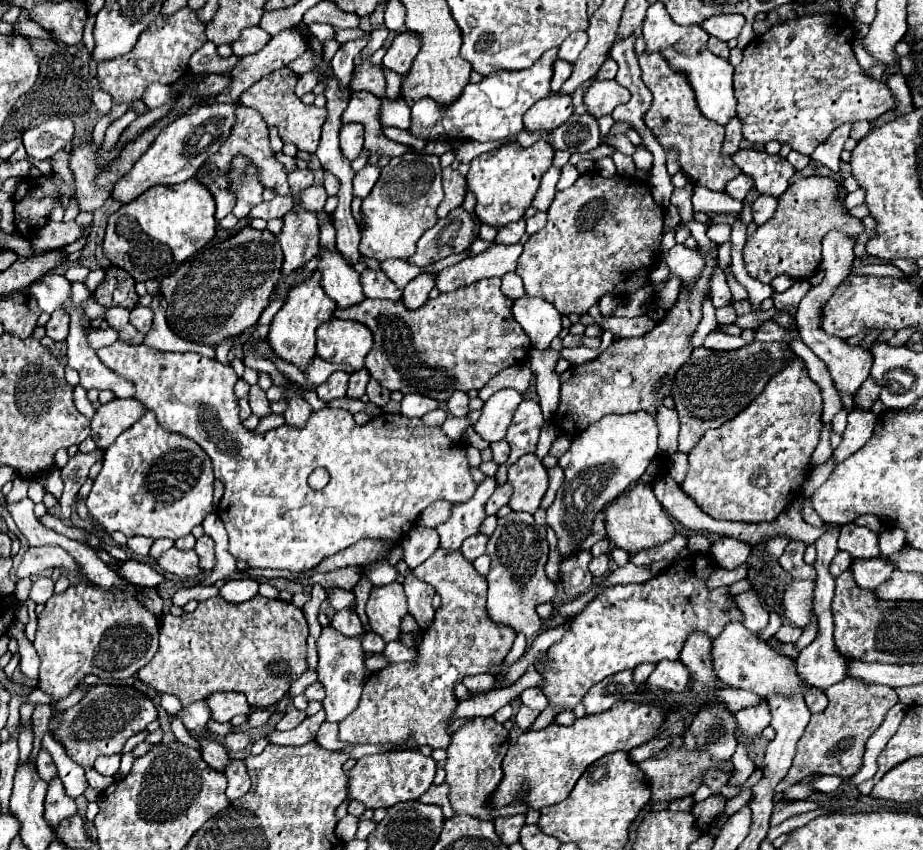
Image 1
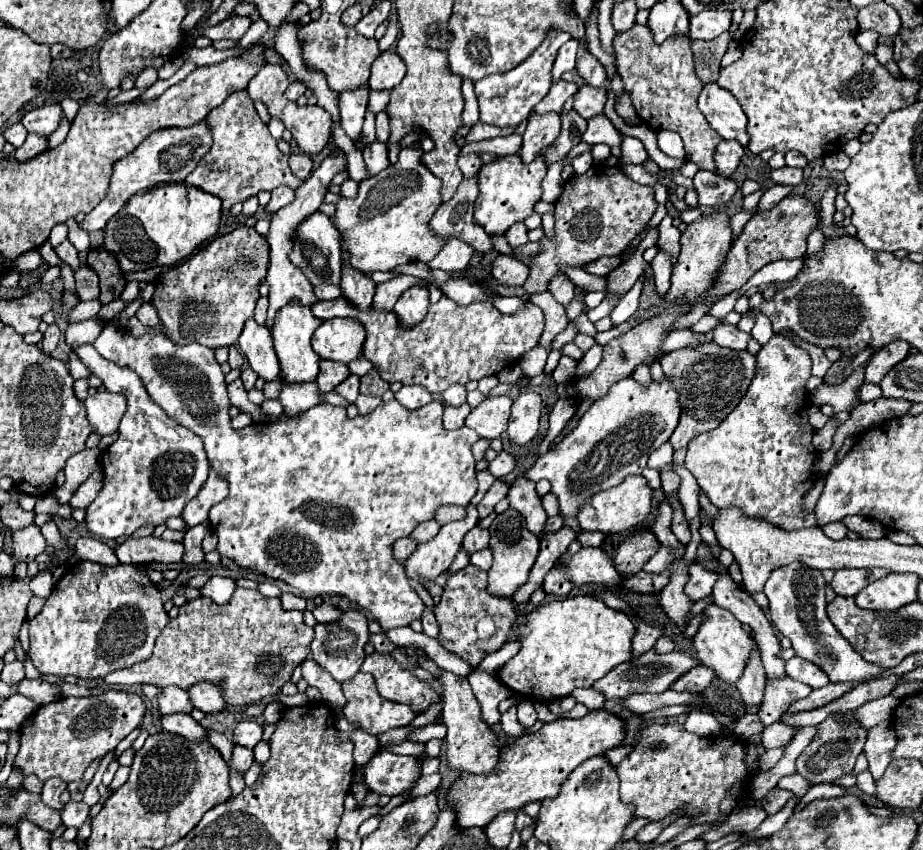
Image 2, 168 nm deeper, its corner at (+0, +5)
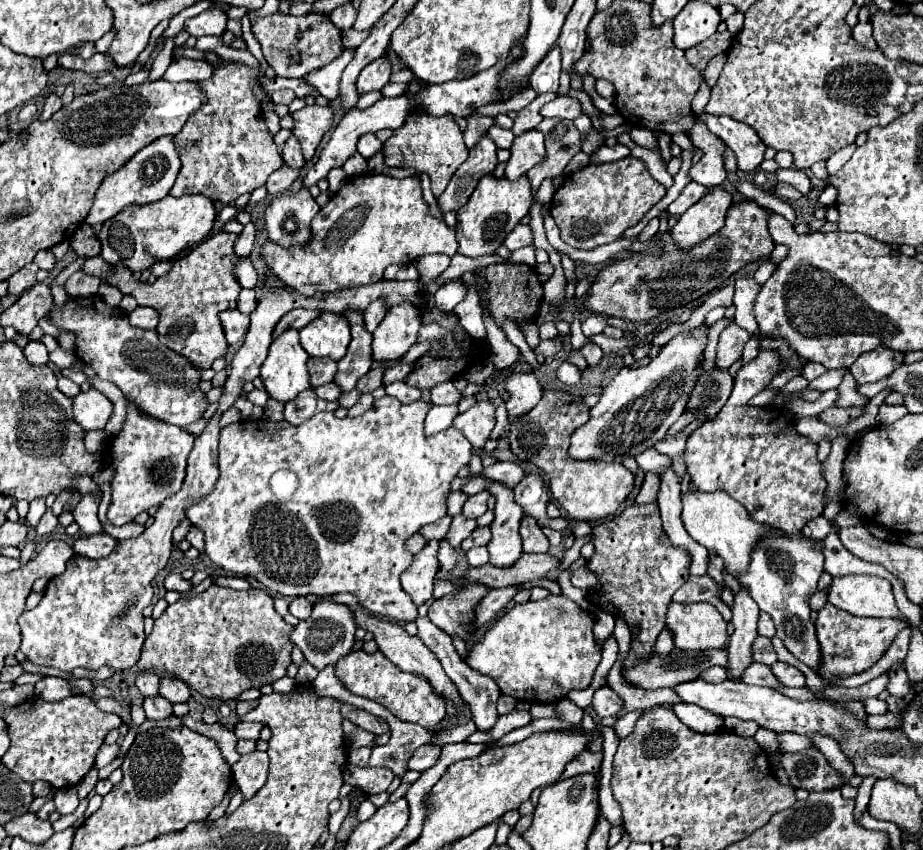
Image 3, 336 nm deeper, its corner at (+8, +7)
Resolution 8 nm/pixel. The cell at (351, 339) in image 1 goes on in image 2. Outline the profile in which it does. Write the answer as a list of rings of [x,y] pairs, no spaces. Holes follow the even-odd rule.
[[[328,319],[312,335],[312,349],[330,361],[350,363],[362,355],[366,333],[356,319]]]

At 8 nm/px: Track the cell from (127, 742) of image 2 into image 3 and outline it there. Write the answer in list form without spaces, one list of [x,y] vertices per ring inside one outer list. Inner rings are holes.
[[[93,767],[82,781],[77,785],[78,797],[80,800],[86,798],[92,789],[96,786],[98,780],[98,769]]]

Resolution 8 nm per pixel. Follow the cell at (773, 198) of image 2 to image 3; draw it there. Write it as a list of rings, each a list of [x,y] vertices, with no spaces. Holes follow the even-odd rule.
[[[778,183],[774,191],[776,191],[776,195],[778,195],[780,199],[784,199],[784,201],[796,201],[796,199],[802,197],[802,193],[800,193],[798,189],[794,189],[792,185],[788,185],[788,183]]]

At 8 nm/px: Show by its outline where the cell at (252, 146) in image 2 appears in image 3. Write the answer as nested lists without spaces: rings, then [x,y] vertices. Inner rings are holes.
[[[222,61],[222,65],[214,65],[210,79],[200,81],[206,101],[192,113],[182,131],[174,135],[182,167],[170,189],[172,197],[198,193],[222,205],[230,205],[240,195],[262,187],[268,175],[284,163],[262,119],[260,101],[252,93],[256,77],[258,71],[244,63]]]

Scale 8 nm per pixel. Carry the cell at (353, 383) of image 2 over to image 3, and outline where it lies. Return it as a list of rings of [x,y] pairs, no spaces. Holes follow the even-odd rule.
[[[328,383],[324,387],[312,387],[312,391],[316,393],[316,397],[326,401],[336,401],[340,397],[340,389],[336,387],[336,383]]]

